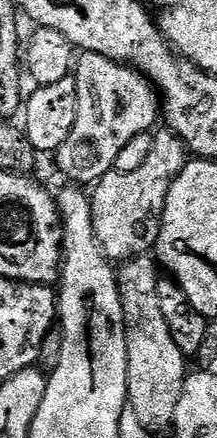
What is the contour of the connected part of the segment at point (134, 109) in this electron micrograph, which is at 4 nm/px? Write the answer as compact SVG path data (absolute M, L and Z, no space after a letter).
M83 53L77 59L72 77L76 80L76 96L78 97L76 124L72 132L68 132L68 140L64 140L64 144L56 151L56 158L58 158L59 168L74 181L71 183L97 184L108 171L114 169L116 156L120 156L124 144L128 144L132 136L153 131L159 125L157 122L160 122L160 99L154 87L150 85L150 81L138 73L134 67L114 62L99 54Z

